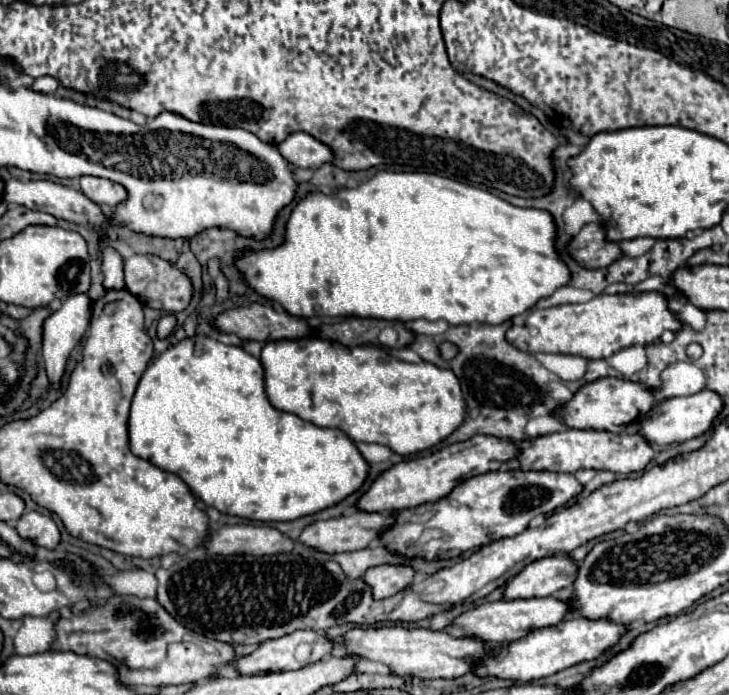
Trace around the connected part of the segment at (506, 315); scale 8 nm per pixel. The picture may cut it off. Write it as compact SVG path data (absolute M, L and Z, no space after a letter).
M379 171L369 181L361 183L355 189L339 189L337 195L323 195L323 193L311 193L307 195L293 211L287 221L287 235L285 243L271 251L249 251L243 257L237 259L239 269L245 275L245 281L251 289L255 289L259 295L273 299L283 305L283 309L289 315L295 317L373 317L373 319L387 319L387 321L439 321L445 319L449 325L471 325L471 323L489 323L489 325L501 325L511 321L515 315L521 315L537 305L539 299L551 297L559 287L567 285L571 279L569 265L559 257L555 249L555 237L557 237L557 225L551 217L551 213L541 209L523 209L515 207L497 195L483 191L479 187L468 184L465 181L459 183L449 177L441 177L435 173L391 173L391 171Z

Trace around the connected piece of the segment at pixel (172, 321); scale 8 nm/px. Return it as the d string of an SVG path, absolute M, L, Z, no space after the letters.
M166 314L158 322L157 337L160 339L167 338L176 327L177 322L173 314Z

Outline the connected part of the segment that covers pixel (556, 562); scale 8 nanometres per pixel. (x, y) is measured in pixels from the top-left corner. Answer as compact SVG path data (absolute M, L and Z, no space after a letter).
M553 555L529 563L505 587L505 599L549 597L573 585L577 563L569 555Z

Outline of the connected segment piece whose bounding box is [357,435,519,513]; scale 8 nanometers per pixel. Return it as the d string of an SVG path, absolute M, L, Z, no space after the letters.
M475 435L469 441L453 443L431 455L393 465L369 487L369 491L359 499L357 507L363 511L393 513L393 511L413 509L425 503L435 503L437 499L443 499L445 495L449 495L449 491L453 491L457 483L471 479L473 475L493 471L493 461L507 463L507 461L513 461L517 455L519 455L519 447L515 443L509 443L509 439L493 439L491 435Z

